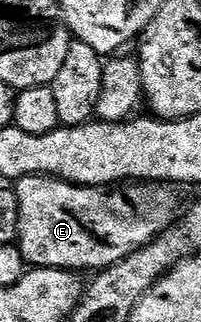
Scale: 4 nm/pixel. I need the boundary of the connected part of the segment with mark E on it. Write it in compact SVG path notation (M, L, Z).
M28 175L16 180L19 197L17 247L30 268L54 267L60 271L96 273L131 257L179 218L177 199L168 186L141 189L133 207L113 208L99 187L76 187L53 175Z

